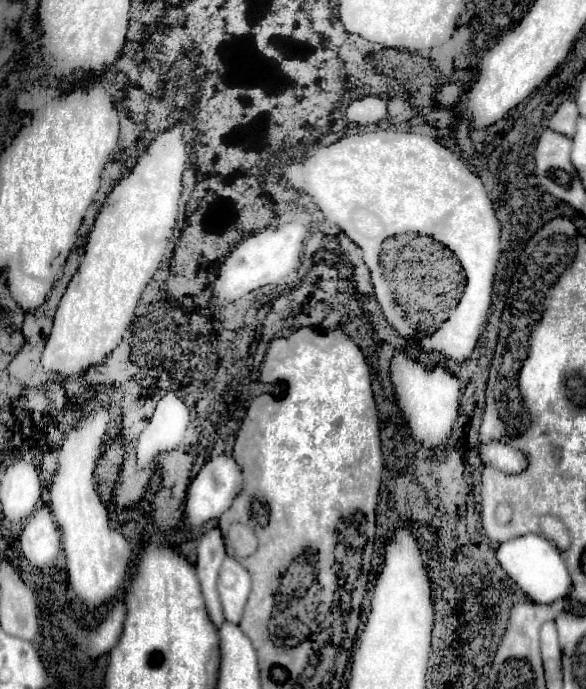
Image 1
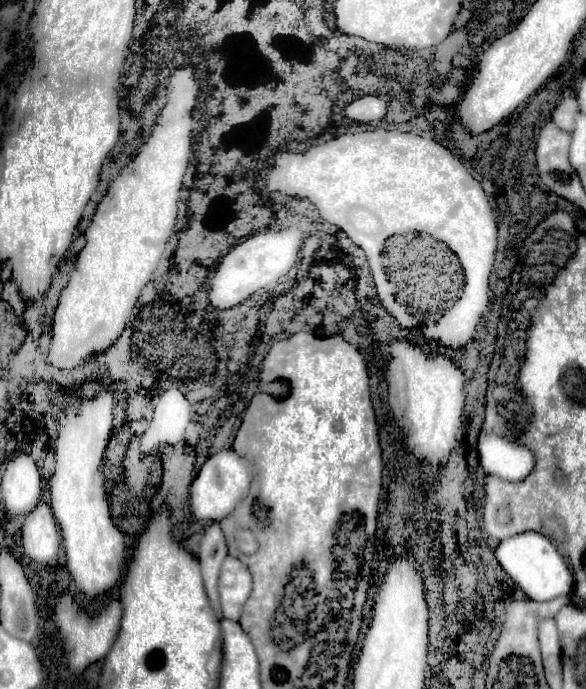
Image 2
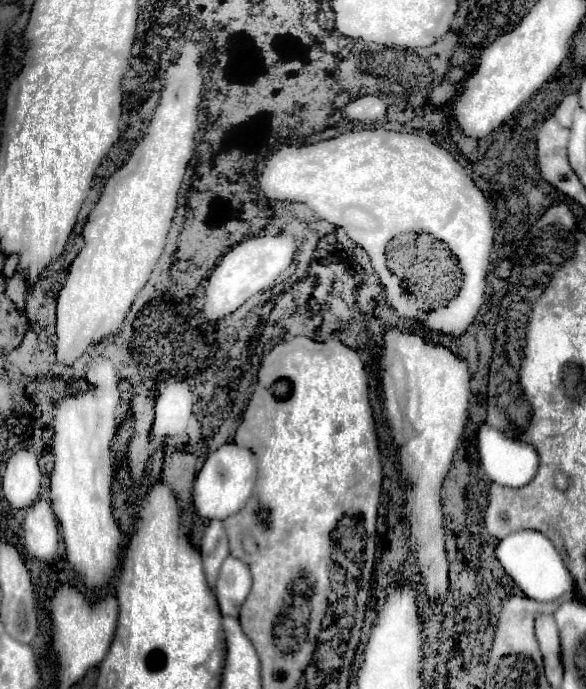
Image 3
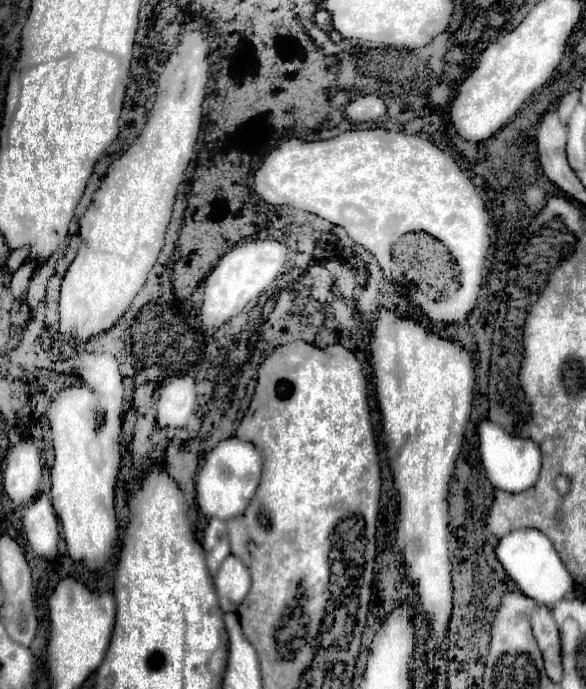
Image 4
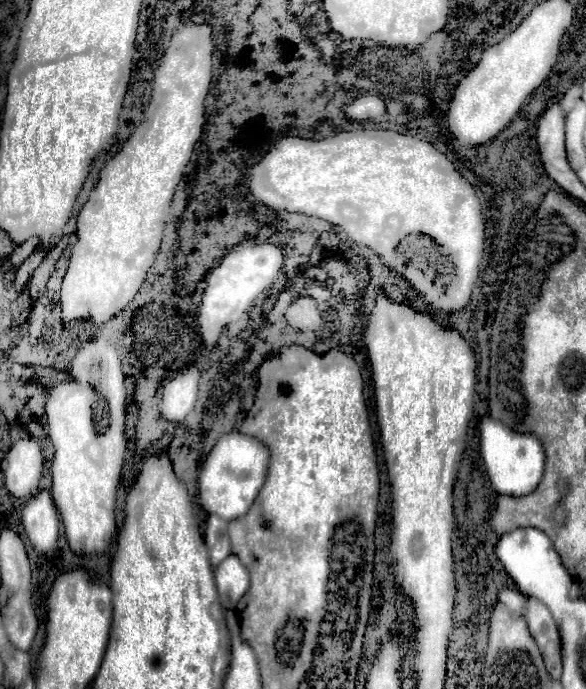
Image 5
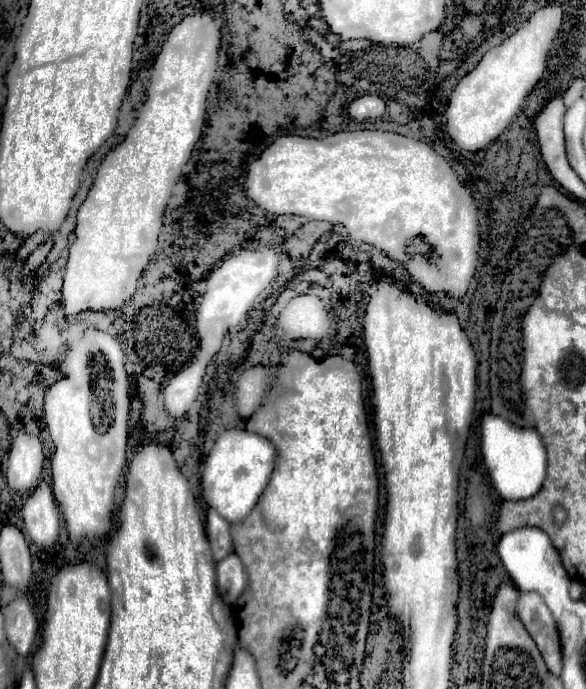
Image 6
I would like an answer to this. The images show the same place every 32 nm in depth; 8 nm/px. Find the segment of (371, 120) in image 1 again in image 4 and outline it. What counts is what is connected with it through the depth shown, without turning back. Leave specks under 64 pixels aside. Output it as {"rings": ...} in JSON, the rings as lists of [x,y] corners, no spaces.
{"rings":[[[362,96],[354,102],[350,102],[344,108],[344,116],[352,122],[368,122],[368,120],[380,120],[386,116],[386,104],[378,96]]]}

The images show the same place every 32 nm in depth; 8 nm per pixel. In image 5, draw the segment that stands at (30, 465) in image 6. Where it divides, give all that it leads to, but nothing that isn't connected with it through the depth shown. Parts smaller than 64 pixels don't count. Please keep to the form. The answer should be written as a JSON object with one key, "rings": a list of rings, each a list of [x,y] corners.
{"rings":[[[20,434],[18,440],[8,450],[8,466],[6,466],[6,488],[20,490],[12,492],[20,502],[26,502],[30,496],[34,496],[34,490],[40,486],[42,478],[42,448],[38,440],[32,434]]]}

